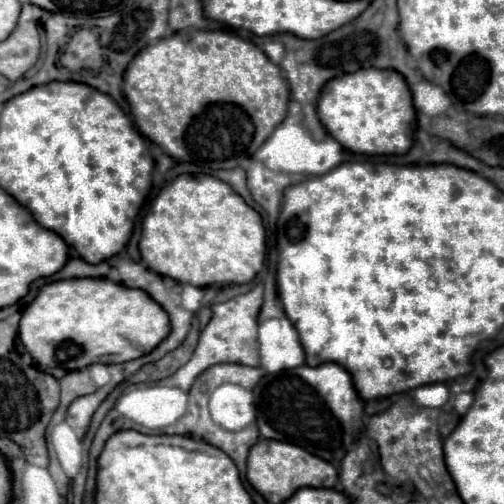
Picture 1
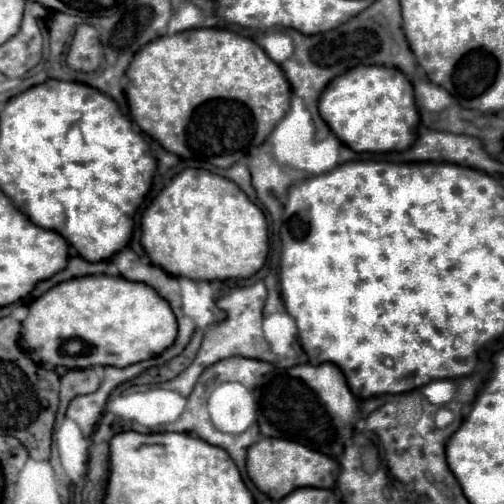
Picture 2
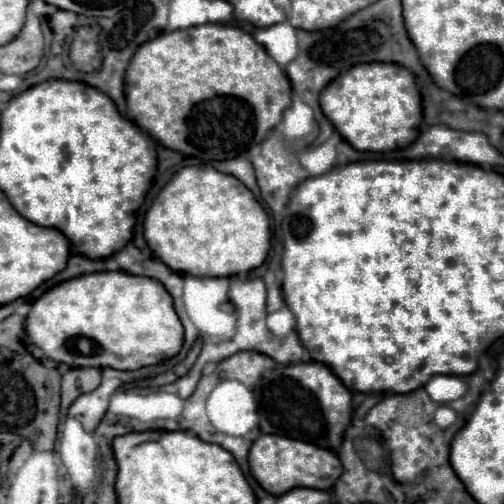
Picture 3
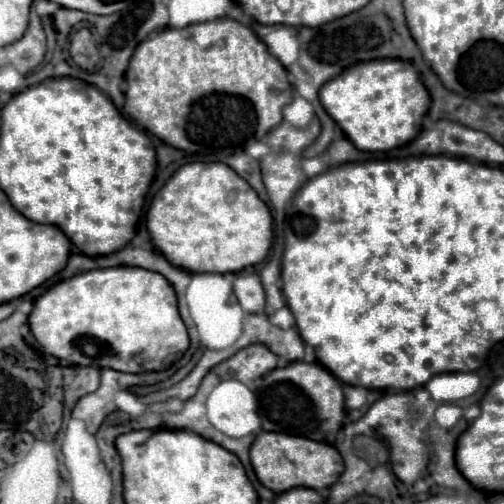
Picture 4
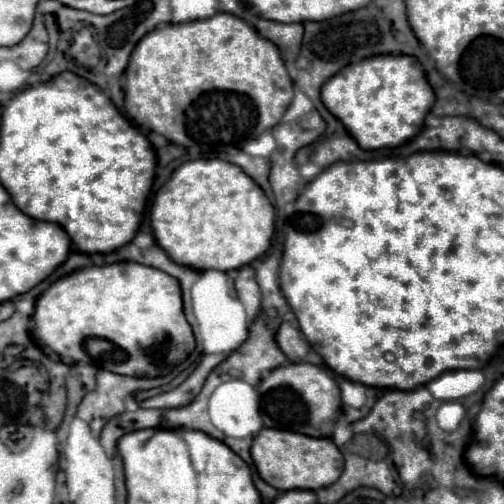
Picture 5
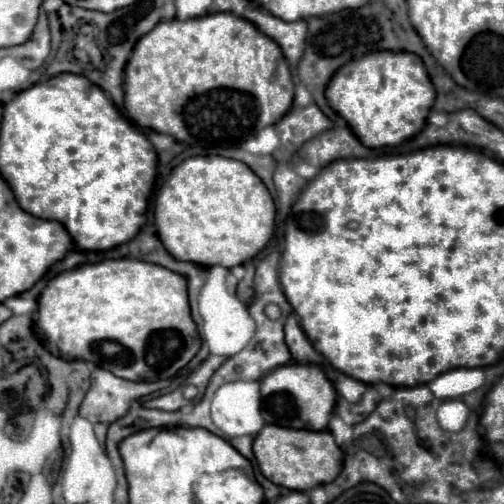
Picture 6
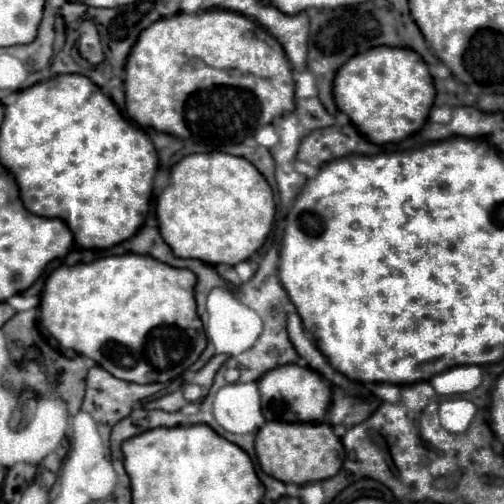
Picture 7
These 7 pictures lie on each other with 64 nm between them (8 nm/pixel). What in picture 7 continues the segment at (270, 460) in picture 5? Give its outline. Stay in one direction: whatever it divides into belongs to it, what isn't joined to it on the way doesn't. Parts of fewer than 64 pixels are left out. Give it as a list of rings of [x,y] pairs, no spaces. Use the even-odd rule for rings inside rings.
[[[266,422],[256,436],[256,456],[260,468],[284,482],[284,484],[312,484],[320,480],[328,480],[338,474],[344,462],[344,446],[334,436],[332,426],[328,424],[282,424],[282,422]]]

